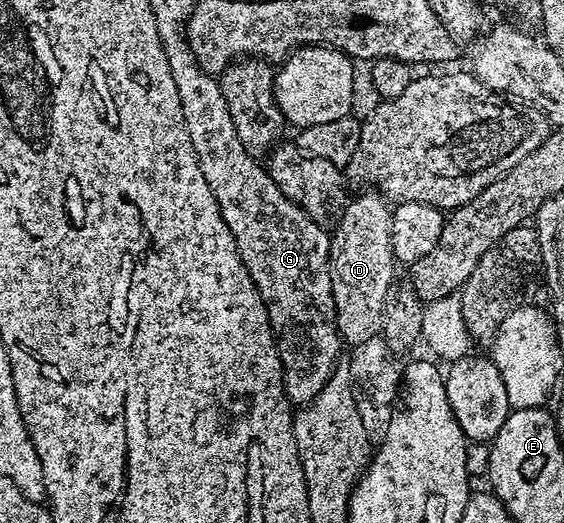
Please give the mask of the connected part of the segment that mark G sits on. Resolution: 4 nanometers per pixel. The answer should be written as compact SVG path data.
M185 33L159 38L173 71L173 83L177 83L193 151L217 199L223 221L237 243L237 251L267 308L271 334L275 336L283 368L287 400L292 406L302 407L325 387L340 360L341 338L335 325L328 230L287 199L268 170L241 147L218 80L196 65Z

